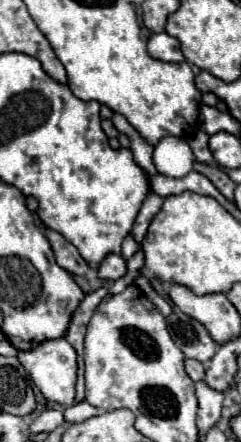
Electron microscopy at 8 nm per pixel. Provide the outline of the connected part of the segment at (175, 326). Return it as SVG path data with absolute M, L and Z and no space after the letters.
M174 308L174 312L166 318L166 324L174 344L184 352L186 358L208 362L214 356L216 344L200 322Z

